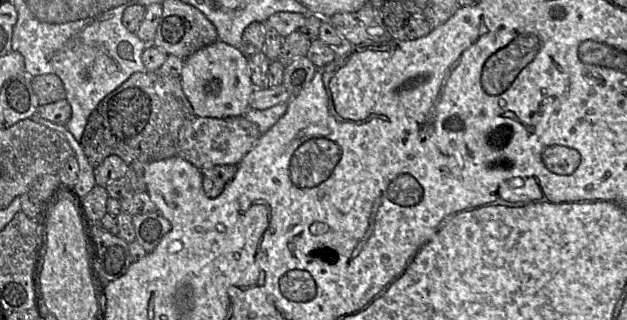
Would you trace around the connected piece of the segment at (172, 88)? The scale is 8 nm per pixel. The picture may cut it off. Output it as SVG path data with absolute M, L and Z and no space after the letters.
M157 71L136 72L108 94L91 112L79 143L93 168L108 156L116 155L130 169L142 169L151 162L177 156L179 131L184 121L192 115L192 107L183 92L180 77L165 77Z

